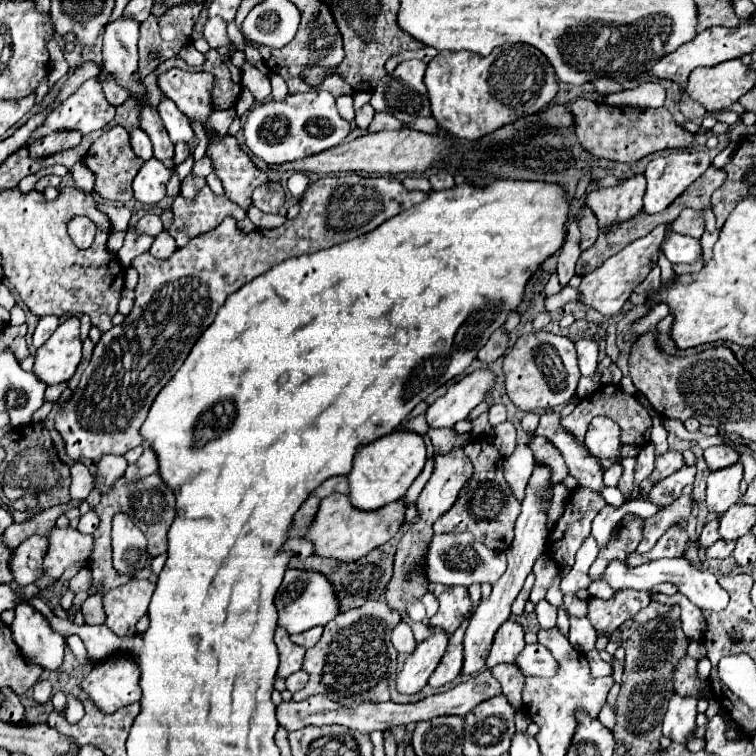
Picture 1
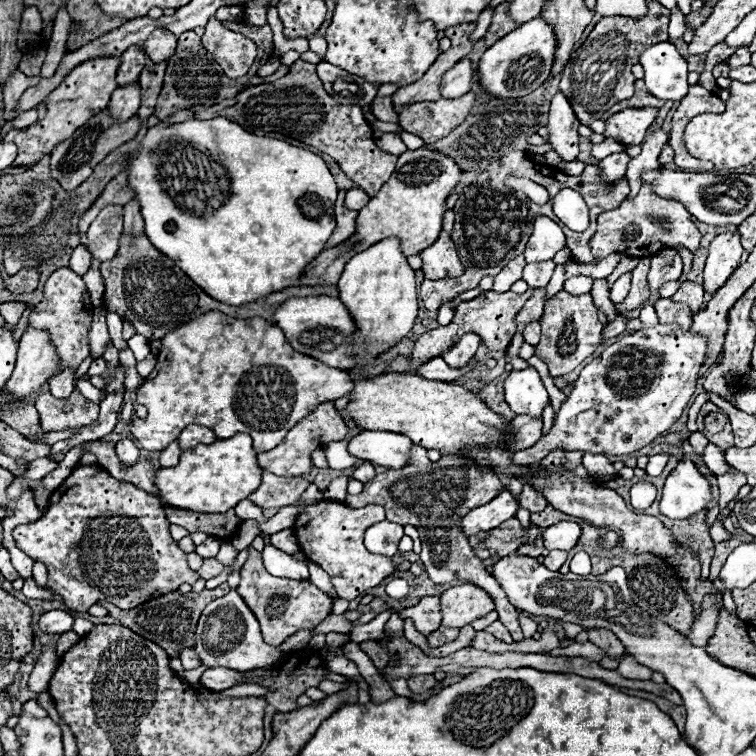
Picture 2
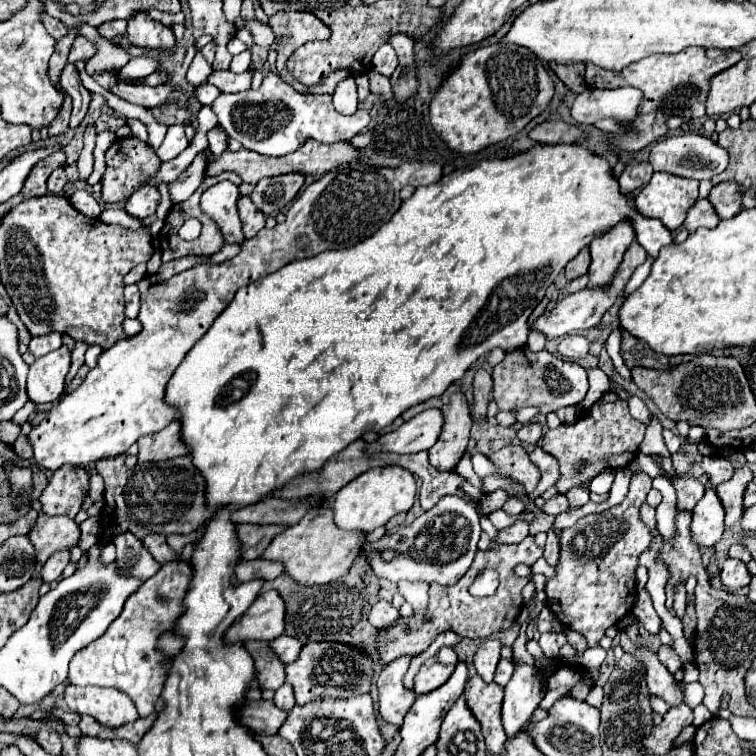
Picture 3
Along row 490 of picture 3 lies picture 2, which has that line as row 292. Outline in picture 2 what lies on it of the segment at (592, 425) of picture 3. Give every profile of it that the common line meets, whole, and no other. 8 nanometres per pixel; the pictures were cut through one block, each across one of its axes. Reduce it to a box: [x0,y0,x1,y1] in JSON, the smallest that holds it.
[536,290,602,376]

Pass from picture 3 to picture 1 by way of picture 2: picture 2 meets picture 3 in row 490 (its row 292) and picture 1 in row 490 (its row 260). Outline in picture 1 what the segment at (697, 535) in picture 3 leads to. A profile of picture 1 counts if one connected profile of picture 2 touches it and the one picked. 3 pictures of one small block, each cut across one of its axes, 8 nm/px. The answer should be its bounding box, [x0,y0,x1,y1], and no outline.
[706,462,742,514]

